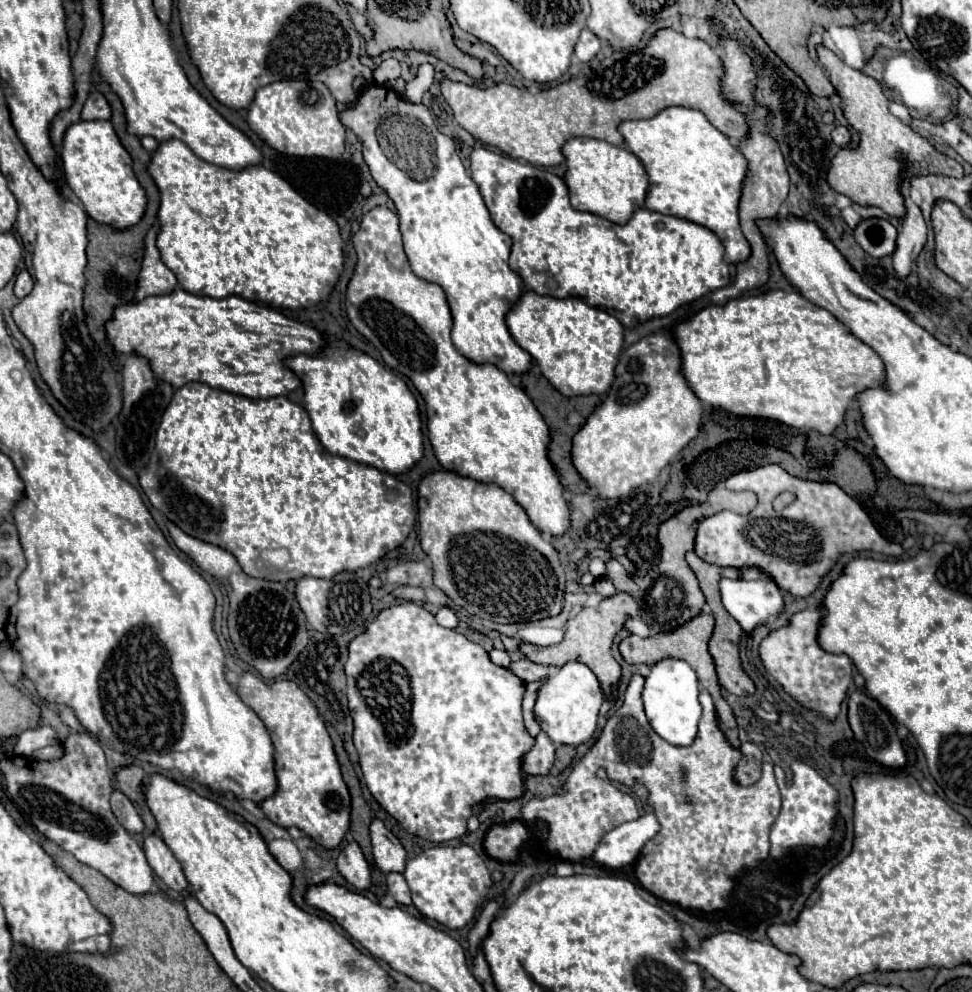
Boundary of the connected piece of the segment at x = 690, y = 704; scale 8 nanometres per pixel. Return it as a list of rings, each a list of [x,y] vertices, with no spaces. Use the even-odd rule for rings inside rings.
[[[665,659],[651,667],[649,677],[645,679],[643,703],[647,719],[653,731],[663,737],[671,745],[687,747],[697,737],[697,725],[701,719],[701,703],[699,703],[699,681],[695,671],[679,659]]]

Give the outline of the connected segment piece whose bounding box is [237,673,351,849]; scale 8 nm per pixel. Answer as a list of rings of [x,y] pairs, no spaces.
[[[251,673],[239,679],[237,693],[245,705],[249,705],[269,729],[275,745],[275,771],[279,789],[273,797],[261,803],[263,813],[279,827],[297,827],[325,849],[335,849],[349,831],[351,801],[347,785],[341,777],[341,769],[333,751],[329,731],[309,701],[309,697],[293,681],[263,683]]]

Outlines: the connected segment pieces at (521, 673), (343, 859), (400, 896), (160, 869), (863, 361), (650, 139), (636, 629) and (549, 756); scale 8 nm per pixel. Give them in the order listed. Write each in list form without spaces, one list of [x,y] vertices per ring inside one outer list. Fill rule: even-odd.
[[[523,657],[521,661],[509,665],[509,669],[511,669],[517,677],[521,677],[521,681],[525,681],[525,683],[539,681],[539,679],[545,679],[545,677],[549,675],[549,667],[539,665],[539,663],[533,663],[533,661],[525,659],[525,657]]]
[[[351,841],[339,855],[337,871],[345,877],[347,883],[351,883],[359,891],[367,891],[371,887],[369,865],[361,853],[361,847],[355,841]]]
[[[389,873],[387,875],[387,887],[391,897],[399,903],[399,905],[411,905],[411,893],[409,893],[409,885],[405,881],[403,875],[399,873]]]
[[[145,833],[143,851],[145,851],[147,863],[157,873],[157,877],[161,877],[177,893],[185,895],[187,893],[187,879],[183,875],[179,861],[175,859],[171,849],[167,847],[167,843],[153,833]]]
[[[777,289],[777,291],[767,291],[763,295],[747,295],[747,297],[731,299],[723,307],[709,305],[709,307],[697,311],[687,321],[677,323],[673,327],[673,335],[675,335],[677,345],[681,349],[681,355],[683,355],[683,373],[687,377],[691,389],[695,391],[695,395],[707,405],[721,407],[721,409],[725,409],[729,413],[743,415],[743,417],[775,419],[775,421],[781,421],[781,423],[785,423],[789,427],[795,427],[795,429],[805,429],[805,431],[817,431],[821,435],[831,435],[839,425],[843,425],[845,413],[849,409],[849,403],[855,401],[855,397],[859,393],[863,393],[865,389],[873,389],[873,387],[883,387],[885,385],[885,365],[883,365],[881,357],[871,347],[865,347],[865,343],[859,341],[855,335],[851,335],[851,331],[843,323],[839,323],[829,311],[813,305],[799,291],[781,291],[781,289]]]
[[[685,107],[663,109],[653,119],[625,121],[619,131],[629,151],[641,159],[649,173],[651,187],[645,207],[707,227],[723,243],[727,263],[747,261],[751,245],[739,227],[739,199],[747,177],[747,159],[729,143],[729,137],[715,129],[701,111]]]
[[[639,617],[629,619],[629,621],[625,623],[625,629],[627,629],[627,633],[631,633],[631,635],[639,635],[639,637],[649,637],[649,635],[651,635],[649,627],[647,627]]]
[[[541,731],[535,737],[533,749],[523,759],[523,771],[527,775],[549,775],[551,767],[555,763],[555,745],[553,741]]]

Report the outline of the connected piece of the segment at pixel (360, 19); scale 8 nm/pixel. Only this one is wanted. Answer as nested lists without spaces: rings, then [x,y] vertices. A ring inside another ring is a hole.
[[[347,7],[347,9],[349,9],[349,15],[351,15],[351,21],[353,21],[355,29],[357,29],[365,39],[371,39],[371,37],[373,37],[373,29],[369,27],[367,17],[361,15],[361,13],[357,13],[353,7]]]

